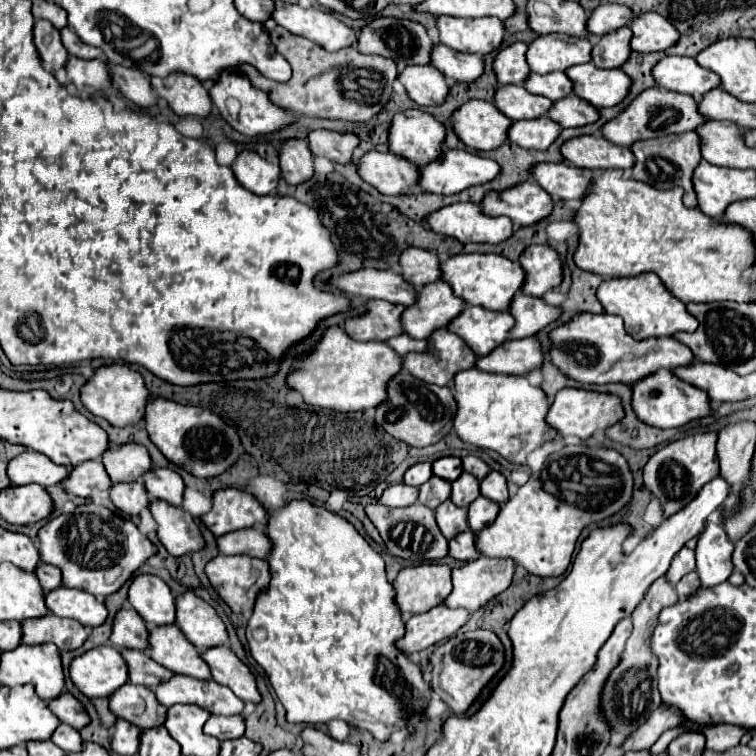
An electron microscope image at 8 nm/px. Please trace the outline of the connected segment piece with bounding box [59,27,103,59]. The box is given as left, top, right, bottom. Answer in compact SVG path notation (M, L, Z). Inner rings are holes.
M65 27L65 29L61 29L59 33L61 33L63 45L65 45L65 49L69 51L69 55L75 55L75 57L81 57L81 59L97 59L97 57L103 55L101 49L95 49L95 47L85 45L85 43L77 37L77 33L73 33L73 29Z

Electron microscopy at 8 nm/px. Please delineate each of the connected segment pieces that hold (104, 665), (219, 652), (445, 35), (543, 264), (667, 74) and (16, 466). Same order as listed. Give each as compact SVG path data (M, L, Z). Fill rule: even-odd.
M99 645L95 649L85 651L83 655L77 655L69 663L69 675L75 687L87 695L87 697L109 697L117 687L127 683L127 665L119 651L111 645Z
M227 645L209 647L201 651L201 659L207 661L211 669L211 677L217 683L229 687L243 701L253 701L253 703L261 701L257 693L255 677L251 675L249 667Z
M441 15L437 17L437 29L441 43L461 53L485 55L495 51L503 41L503 23L497 17L457 19Z
M531 245L521 257L519 265L525 269L525 285L521 293L541 297L545 291L561 283L561 261L547 245Z
M667 55L653 67L653 79L659 87L687 93L693 99L701 99L703 93L711 91L713 87L719 87L719 77L701 67L691 57L675 57Z
M31 449L13 457L13 461L9 461L7 467L7 477L13 485L37 483L41 487L51 487L57 485L61 479L65 479L67 473L69 471L65 467L55 465L49 457Z

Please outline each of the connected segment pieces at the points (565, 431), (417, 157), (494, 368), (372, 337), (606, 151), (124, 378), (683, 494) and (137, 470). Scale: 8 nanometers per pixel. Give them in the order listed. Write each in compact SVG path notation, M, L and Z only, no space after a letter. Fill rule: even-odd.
M565 387L565 389L561 389L555 395L555 401L549 407L549 413L547 413L545 421L561 437L577 435L581 439L589 439L593 435L593 431L597 431L597 429L605 431L607 427L611 427L613 423L617 423L621 417L623 417L623 409L621 409L621 401L617 397L611 397L607 393L593 393L593 391Z
M407 109L393 117L387 147L391 153L415 165L427 165L441 155L443 139L445 127L435 121L433 115L419 109Z
M535 337L505 341L505 345L493 349L489 357L477 357L477 369L491 373L513 373L525 375L527 371L539 367L543 361L543 353Z
M367 301L365 313L345 319L343 331L357 341L387 341L393 335L403 333L399 315L405 305L395 305L389 301Z
M581 135L561 145L561 155L575 167L587 169L629 169L633 153L629 147L617 147L601 135Z
M101 365L93 371L93 375L81 387L81 403L97 417L107 419L115 427L127 427L133 419L141 419L145 415L145 401L149 399L149 391L145 389L143 377L129 369L127 365Z
M715 431L697 433L697 435L689 435L689 437L671 441L665 447L661 447L645 465L643 469L645 485L651 493L659 497L665 517L683 509L697 495L697 491L719 473L715 441L717 441Z
M125 443L119 447L109 445L109 449L101 455L101 463L113 483L137 481L143 473L155 469L147 449L137 443Z

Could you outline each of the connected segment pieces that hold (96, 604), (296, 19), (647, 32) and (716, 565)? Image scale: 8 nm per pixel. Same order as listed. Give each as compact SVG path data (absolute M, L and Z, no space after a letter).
M59 587L45 593L47 609L57 617L69 617L85 627L97 627L105 621L107 609L97 597L69 587Z
M277 1L273 9L273 19L289 33L307 37L327 51L351 47L357 41L357 33L329 11L303 9L299 5Z
M639 13L629 27L633 31L631 49L637 53L665 51L679 39L677 29L657 13Z
M707 523L697 537L697 573L703 587L713 587L723 583L733 573L733 543L727 539L719 523Z

